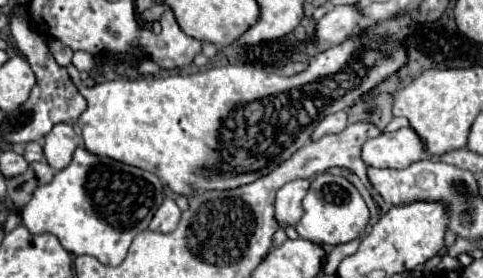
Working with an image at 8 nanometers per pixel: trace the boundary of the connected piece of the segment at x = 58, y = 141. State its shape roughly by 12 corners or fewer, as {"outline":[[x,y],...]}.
{"outline":[[57,124],[45,136],[45,158],[63,170],[81,144],[71,124]]}

